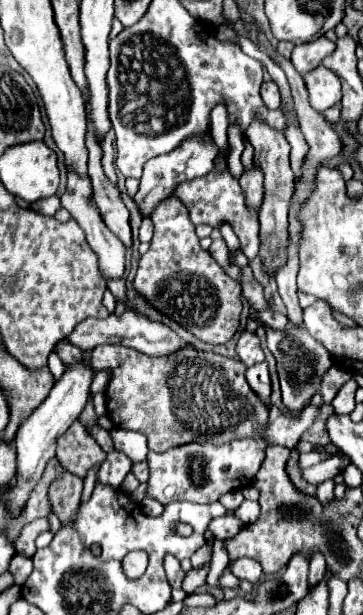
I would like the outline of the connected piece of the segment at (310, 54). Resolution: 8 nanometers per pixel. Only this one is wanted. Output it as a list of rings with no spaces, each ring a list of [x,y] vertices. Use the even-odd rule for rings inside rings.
[[[320,36],[312,42],[304,42],[300,46],[294,46],[292,50],[292,64],[294,68],[304,76],[310,70],[314,70],[316,66],[320,66],[320,62],[336,48],[334,42],[330,42],[326,36]]]

